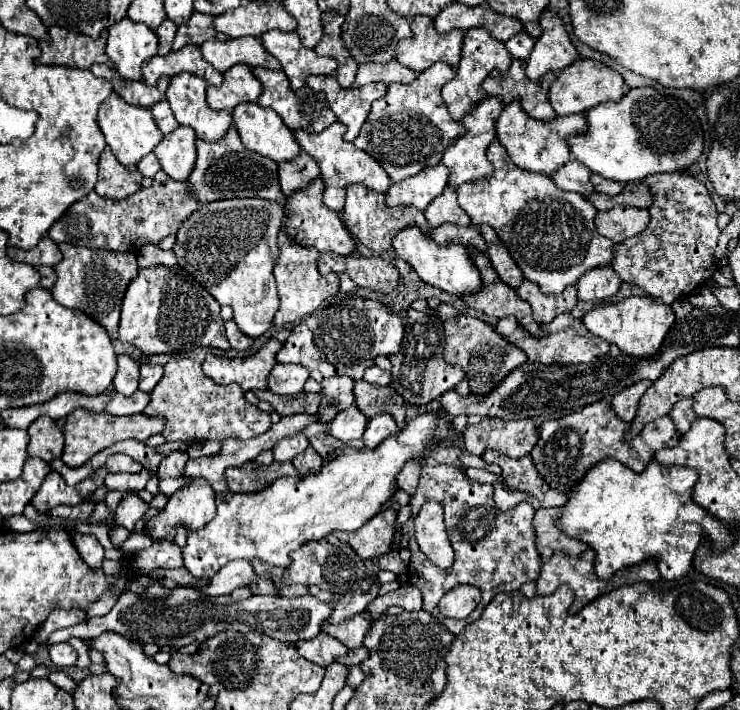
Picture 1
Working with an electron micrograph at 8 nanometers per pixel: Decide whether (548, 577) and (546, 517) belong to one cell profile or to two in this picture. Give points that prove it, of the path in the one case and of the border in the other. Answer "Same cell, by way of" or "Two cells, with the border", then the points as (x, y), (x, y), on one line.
Two cells, with the border (542, 563), (547, 562), (558, 551), (563, 551), (571, 556), (583, 556), (590, 549)

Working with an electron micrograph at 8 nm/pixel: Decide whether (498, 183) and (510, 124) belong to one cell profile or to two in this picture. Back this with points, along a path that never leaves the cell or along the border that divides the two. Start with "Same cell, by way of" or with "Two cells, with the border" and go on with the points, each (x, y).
Two cells, with the border (496, 139), (500, 142), (500, 145), (504, 146), (511, 160), (520, 169), (552, 177)

